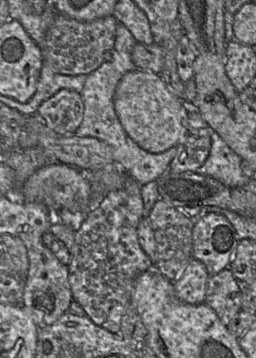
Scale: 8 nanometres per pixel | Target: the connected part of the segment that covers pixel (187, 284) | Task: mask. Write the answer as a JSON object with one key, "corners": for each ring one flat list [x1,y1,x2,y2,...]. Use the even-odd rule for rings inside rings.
{"corners":[[192,258,180,276,173,281,176,297,189,304,204,303,209,277,205,264]]}

